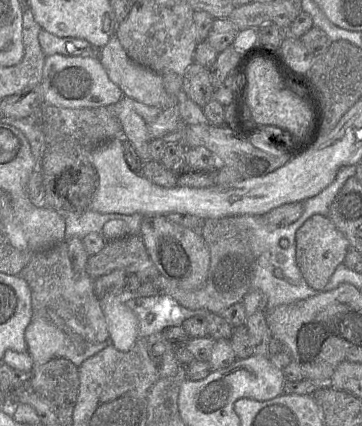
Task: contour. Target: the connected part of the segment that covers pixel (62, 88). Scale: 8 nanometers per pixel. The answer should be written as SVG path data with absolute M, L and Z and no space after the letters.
M60 54L46 57L41 87L45 105L71 109L106 107L124 97L120 88L109 79L98 57Z

